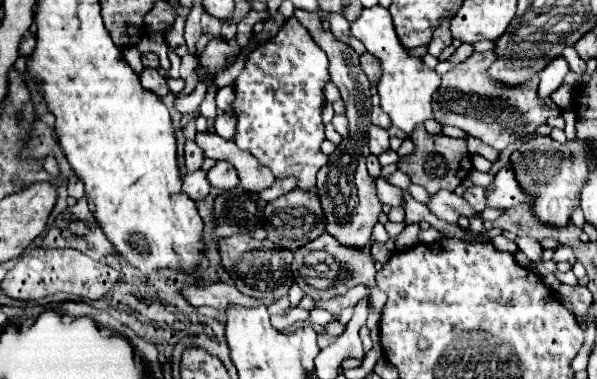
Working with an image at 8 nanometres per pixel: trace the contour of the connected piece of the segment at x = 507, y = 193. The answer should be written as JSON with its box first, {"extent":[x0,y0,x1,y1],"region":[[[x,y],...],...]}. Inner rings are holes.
{"extent":[486,165,530,209],"region":[[[504,165],[494,181],[486,187],[486,205],[494,209],[508,209],[520,203],[528,203],[530,197],[516,185],[516,177],[512,177],[512,167]]]}

